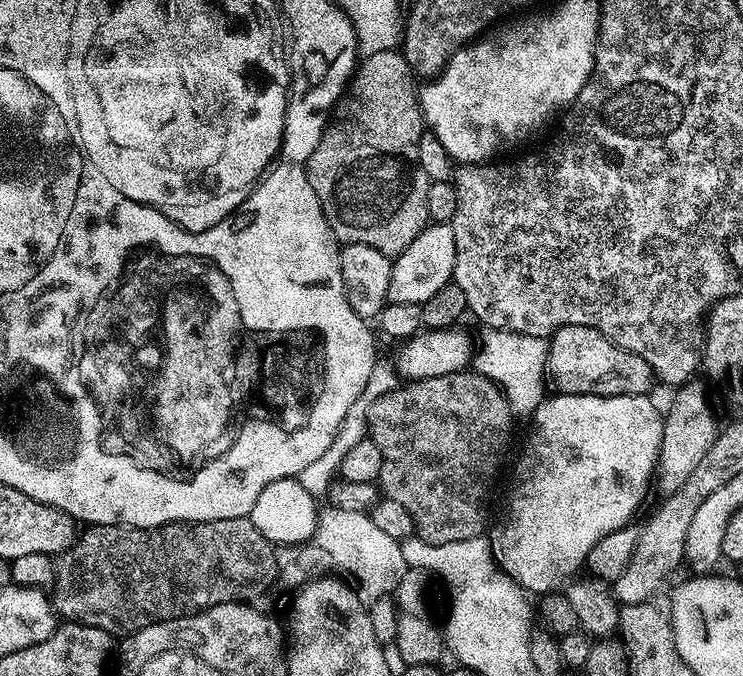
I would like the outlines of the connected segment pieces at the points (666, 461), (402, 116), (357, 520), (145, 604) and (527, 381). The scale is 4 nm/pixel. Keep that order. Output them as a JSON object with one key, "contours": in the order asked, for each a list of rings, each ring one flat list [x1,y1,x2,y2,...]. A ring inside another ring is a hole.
{"contours":[[[697,382,681,384,675,389,676,397,672,400,668,412,663,413,664,429,662,430,662,442,656,459,656,471,654,473,654,488,664,492,665,497,673,496,682,486,686,486,686,478,694,474,698,462,706,458,706,450,715,442,718,435,716,428,716,416,708,405,708,396,704,388]],[[393,50,364,56,359,61,344,95,340,97,340,103,336,105,334,115,329,119,328,126,324,129,318,146,314,146,314,154,310,154,308,159,310,186,314,186,314,194,318,194,322,214,326,214,326,222,341,245,365,244,366,246,374,246,374,250,386,254,389,258,395,258,400,256,402,250,406,250,406,246,410,246,410,242,414,242,414,238,418,238,418,234,422,234,422,230,427,228,430,223,428,211,426,210,426,190,430,181,426,170,422,170,422,166,418,162,418,142,422,138,424,131,426,131,426,125,424,115,420,109,418,84,415,84,412,79,414,79,414,73,412,67,406,62,403,51]],[[335,506,321,511,316,523,316,533,307,544,299,549,300,560,312,564,304,568,305,577,312,578,320,574,332,574,337,568,340,572,352,572,356,595,364,605,373,604,378,598,395,593,402,574,410,565,402,558,402,546,399,540,390,538,390,534,373,522,368,512,342,510]],[[248,516,197,524,165,524,162,528,125,528,123,524,85,527,64,552,55,557,56,577,50,589,57,617,94,626,120,638,151,624,194,616,219,604,247,604,264,596,278,580,277,549]],[[501,328,483,329,480,344,475,345,471,367,479,376,496,383,504,393,513,417,531,417,541,400,545,399,546,369,548,367,548,340,542,336,527,336,517,332,507,332]]]}

